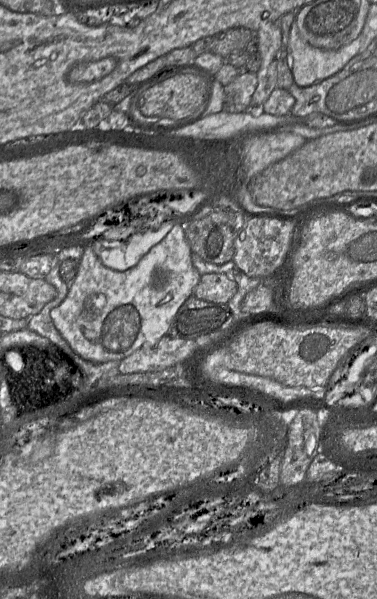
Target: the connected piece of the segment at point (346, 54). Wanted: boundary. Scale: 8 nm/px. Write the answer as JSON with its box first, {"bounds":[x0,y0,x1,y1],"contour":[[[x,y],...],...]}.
{"bounds":[288,18,361,87],"contour":[[[295,18],[289,33],[288,50],[291,55],[291,71],[294,83],[299,87],[308,87],[342,70],[353,57],[361,53],[361,41],[357,37],[350,44],[335,50],[323,50],[313,47],[301,37]]]}

